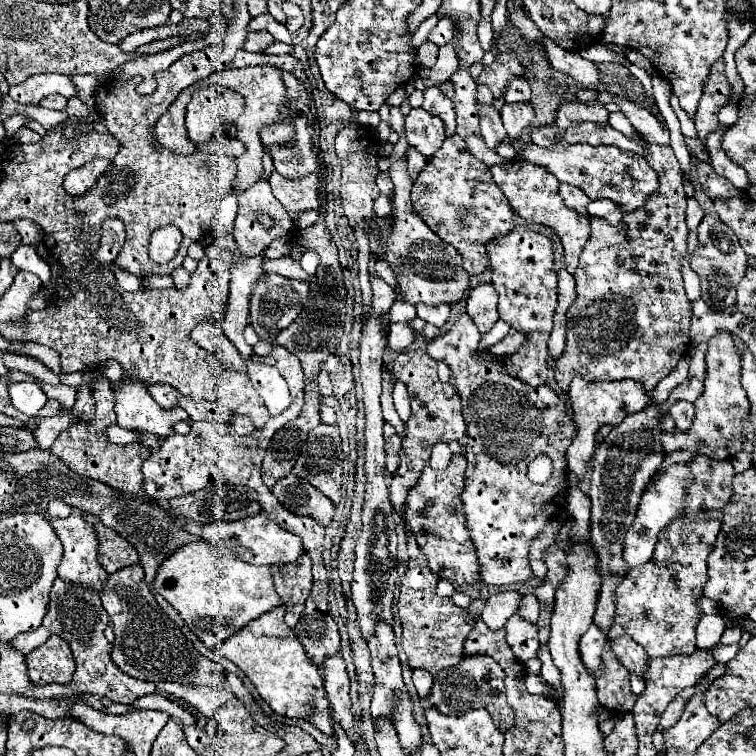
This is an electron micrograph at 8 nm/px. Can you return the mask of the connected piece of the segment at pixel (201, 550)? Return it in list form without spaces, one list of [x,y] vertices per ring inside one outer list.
[[[210,542],[186,544],[166,558],[154,578],[154,590],[180,612],[208,650],[214,650],[254,618],[282,606],[282,598],[274,590],[270,566],[248,564],[232,550],[220,550]]]

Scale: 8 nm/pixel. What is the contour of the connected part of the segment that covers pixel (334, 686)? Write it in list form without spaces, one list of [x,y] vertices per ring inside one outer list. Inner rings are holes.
[[[336,654],[334,658],[326,658],[324,666],[324,690],[328,694],[330,706],[334,710],[334,720],[348,732],[350,740],[356,742],[358,734],[354,730],[354,718],[352,718],[352,710],[350,710],[350,682],[348,682],[348,674],[346,674],[346,666],[340,654]]]

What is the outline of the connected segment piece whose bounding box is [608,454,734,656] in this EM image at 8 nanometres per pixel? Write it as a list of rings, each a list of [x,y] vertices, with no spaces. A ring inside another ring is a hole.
[[[700,454],[690,460],[690,468],[692,468],[696,480],[692,486],[688,487],[688,496],[686,496],[688,508],[684,510],[684,516],[676,518],[670,526],[666,526],[658,534],[658,544],[656,544],[656,550],[654,550],[654,556],[650,558],[650,562],[646,562],[646,566],[640,566],[633,575],[627,575],[620,582],[620,586],[616,588],[616,614],[614,614],[614,622],[608,630],[608,636],[610,638],[630,636],[648,652],[648,656],[692,654],[696,650],[694,630],[698,624],[698,614],[702,614],[700,608],[696,606],[696,598],[702,594],[702,586],[708,580],[706,558],[708,558],[710,550],[714,548],[716,536],[722,526],[722,508],[732,494],[734,468],[732,468],[730,460],[716,460],[716,458],[708,458],[708,456]]]

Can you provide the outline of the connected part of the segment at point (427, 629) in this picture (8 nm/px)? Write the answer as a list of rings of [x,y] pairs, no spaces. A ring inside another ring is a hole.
[[[408,530],[408,570],[402,576],[402,588],[398,598],[398,618],[402,620],[402,648],[408,656],[410,668],[424,668],[436,676],[442,668],[456,666],[462,660],[462,644],[474,626],[474,618],[456,606],[450,598],[436,594],[436,582],[440,580],[426,562],[426,556],[418,550],[414,536]]]

